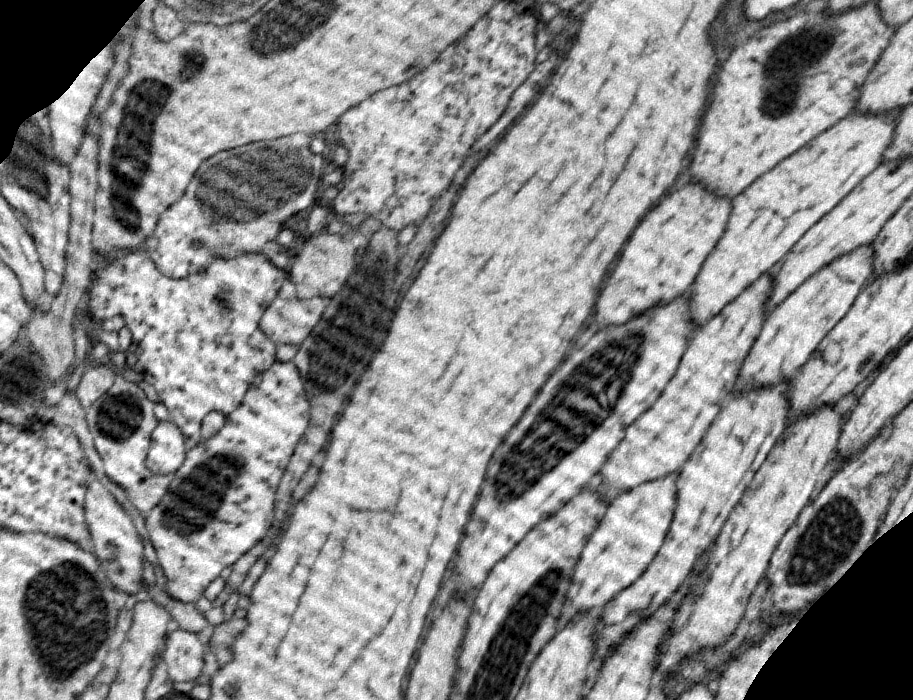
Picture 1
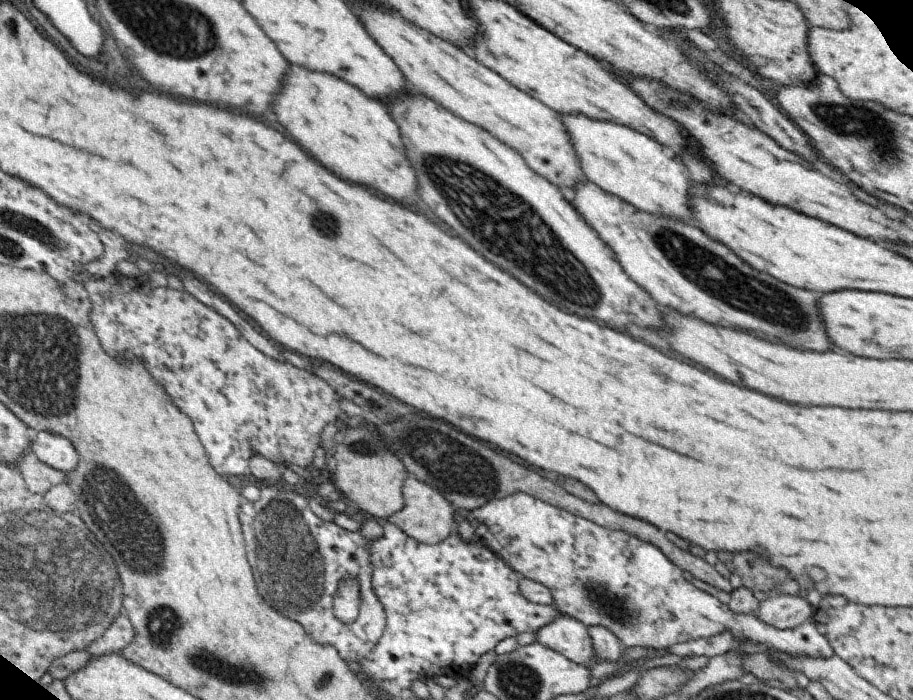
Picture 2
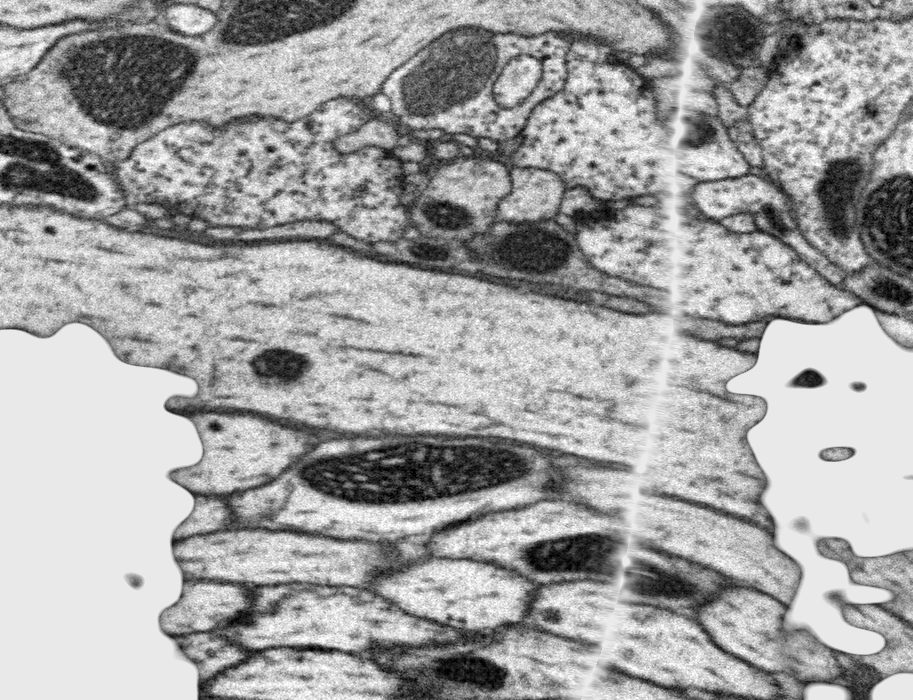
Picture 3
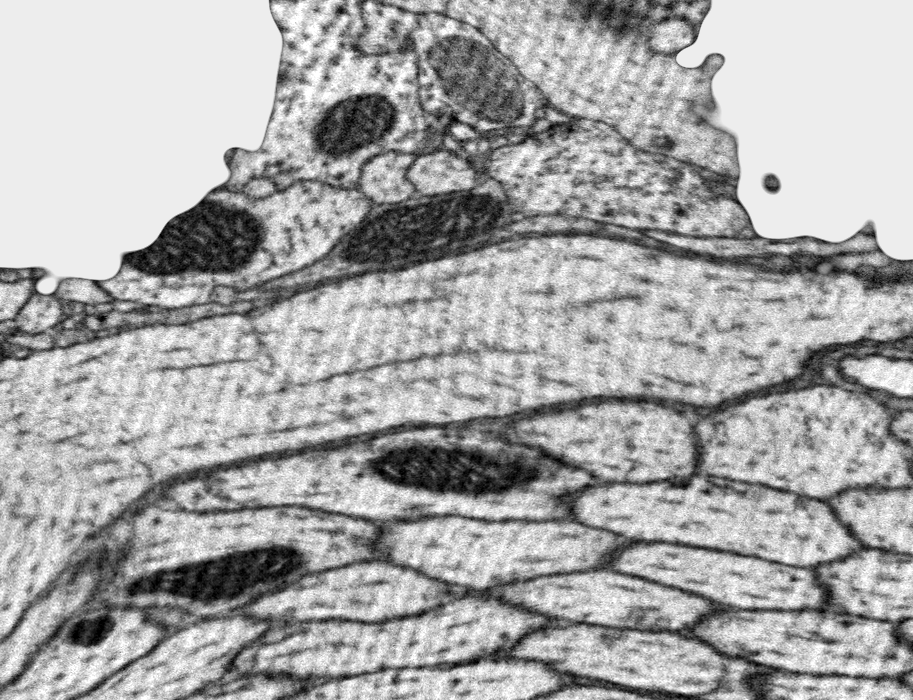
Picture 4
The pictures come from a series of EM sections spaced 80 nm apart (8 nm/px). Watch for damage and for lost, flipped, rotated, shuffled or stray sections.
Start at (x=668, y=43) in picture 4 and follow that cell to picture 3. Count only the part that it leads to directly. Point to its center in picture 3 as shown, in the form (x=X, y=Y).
(x=186, y=21)

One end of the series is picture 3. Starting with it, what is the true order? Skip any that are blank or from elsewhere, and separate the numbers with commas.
3, 2, 1, 4

